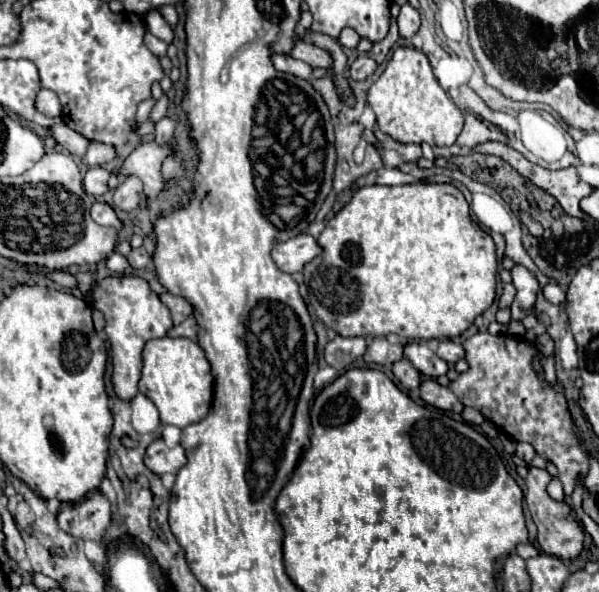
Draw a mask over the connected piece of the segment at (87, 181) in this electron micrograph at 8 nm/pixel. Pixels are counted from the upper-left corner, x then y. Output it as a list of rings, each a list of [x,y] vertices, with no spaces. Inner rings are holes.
[[[91,167],[83,177],[83,187],[89,195],[101,197],[109,191],[109,171],[103,167]]]

